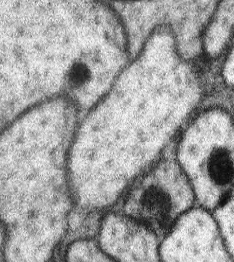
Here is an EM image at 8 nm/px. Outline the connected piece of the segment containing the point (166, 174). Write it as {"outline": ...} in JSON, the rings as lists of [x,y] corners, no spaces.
{"outline":[[[162,160],[147,172],[136,185],[123,210],[140,222],[150,226],[162,238],[167,237],[175,228],[179,218],[199,204],[197,192],[190,175],[179,160]]]}

